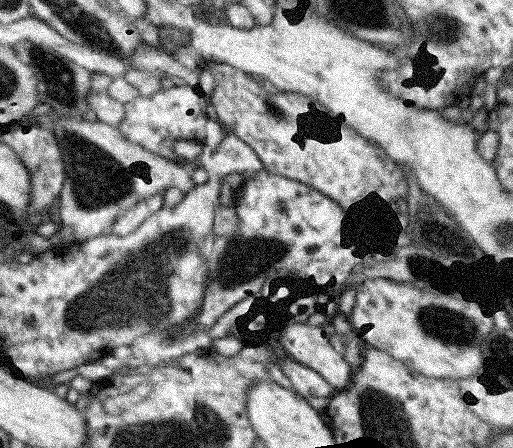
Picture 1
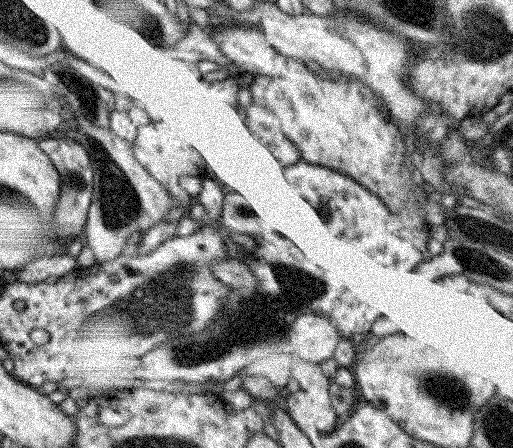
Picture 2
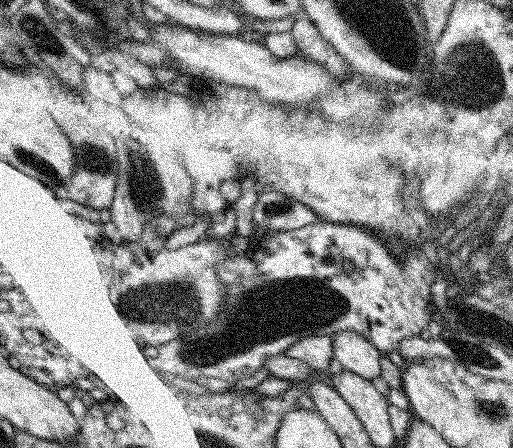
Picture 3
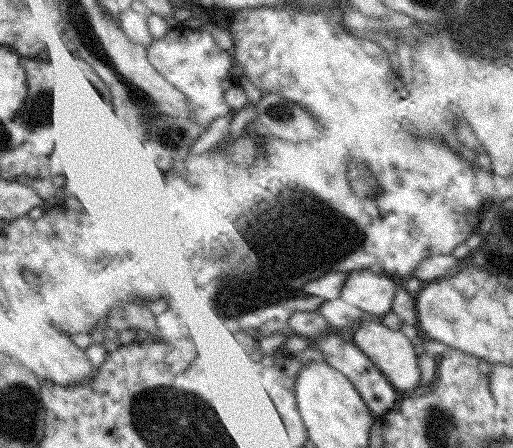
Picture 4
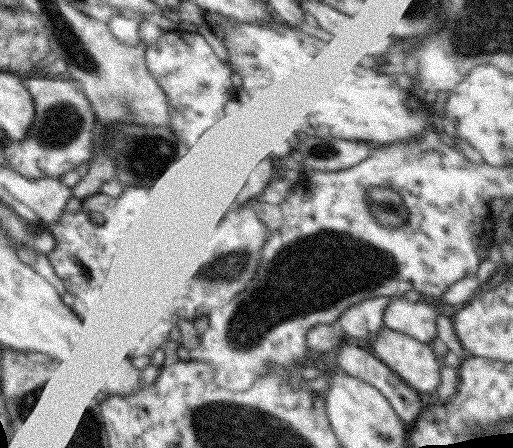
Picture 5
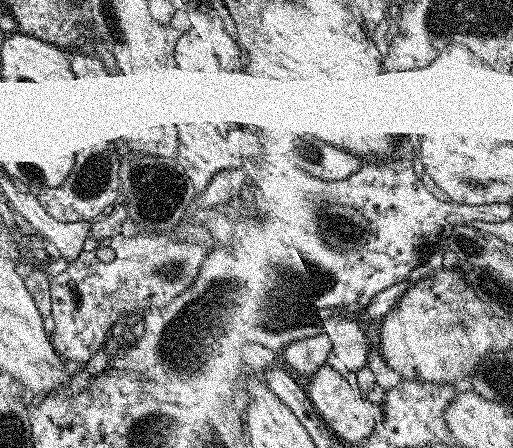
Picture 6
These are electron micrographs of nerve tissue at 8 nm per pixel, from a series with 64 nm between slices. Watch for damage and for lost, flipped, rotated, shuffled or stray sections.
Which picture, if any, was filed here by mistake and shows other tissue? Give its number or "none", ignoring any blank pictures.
none

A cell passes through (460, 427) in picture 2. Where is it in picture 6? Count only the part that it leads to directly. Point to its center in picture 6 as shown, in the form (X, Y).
(436, 324)

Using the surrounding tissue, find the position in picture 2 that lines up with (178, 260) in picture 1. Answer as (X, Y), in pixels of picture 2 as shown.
(204, 281)

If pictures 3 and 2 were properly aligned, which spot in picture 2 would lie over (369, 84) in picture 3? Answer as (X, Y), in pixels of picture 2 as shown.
(377, 39)

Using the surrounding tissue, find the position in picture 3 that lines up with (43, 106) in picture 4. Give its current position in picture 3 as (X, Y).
(86, 156)

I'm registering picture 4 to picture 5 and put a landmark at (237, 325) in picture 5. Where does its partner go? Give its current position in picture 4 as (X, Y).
(214, 303)

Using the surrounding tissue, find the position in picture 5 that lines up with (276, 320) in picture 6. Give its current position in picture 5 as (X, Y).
(325, 294)

